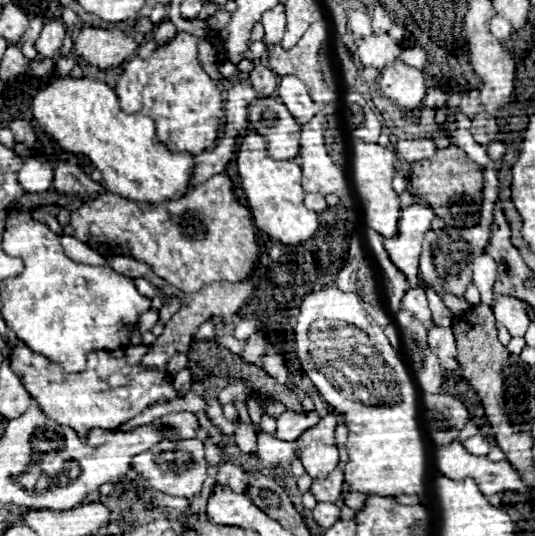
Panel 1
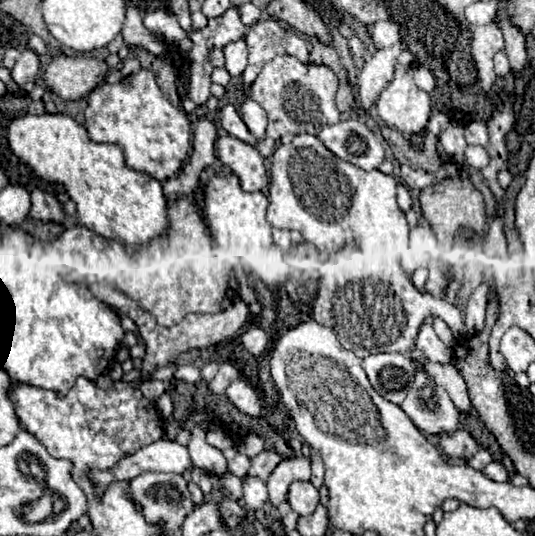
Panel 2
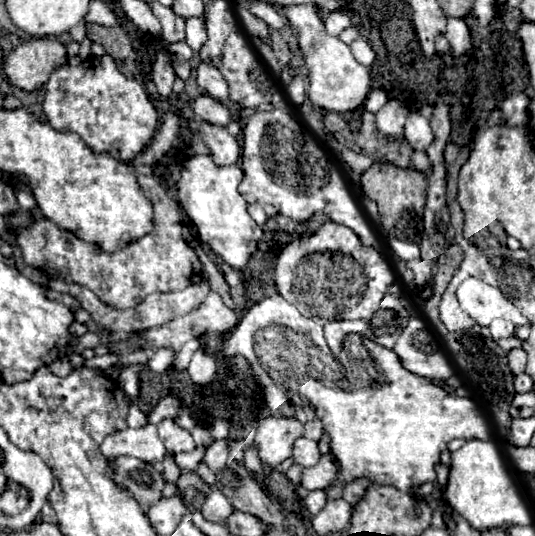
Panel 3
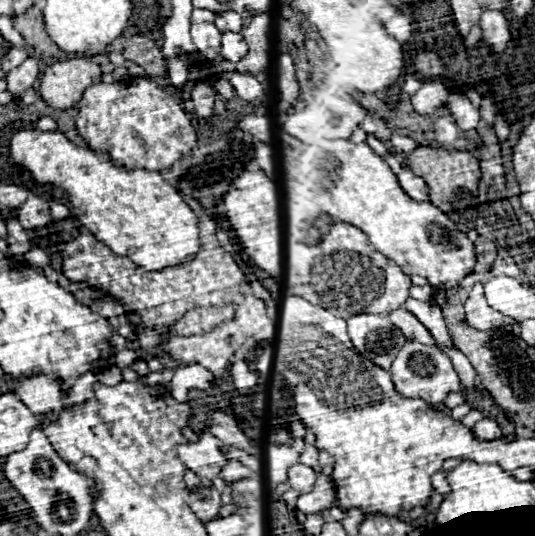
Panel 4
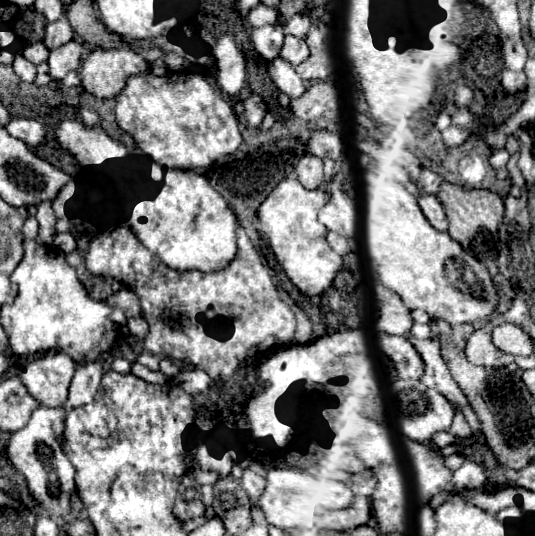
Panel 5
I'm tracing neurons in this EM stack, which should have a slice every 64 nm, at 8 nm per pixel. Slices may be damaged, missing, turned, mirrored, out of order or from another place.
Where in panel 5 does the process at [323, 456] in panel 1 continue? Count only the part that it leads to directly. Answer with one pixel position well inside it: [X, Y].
[336, 497]

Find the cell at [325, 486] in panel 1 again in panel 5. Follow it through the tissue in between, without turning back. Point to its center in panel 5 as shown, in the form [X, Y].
[350, 518]

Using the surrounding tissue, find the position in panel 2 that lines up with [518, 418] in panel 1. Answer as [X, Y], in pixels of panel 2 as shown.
[530, 446]

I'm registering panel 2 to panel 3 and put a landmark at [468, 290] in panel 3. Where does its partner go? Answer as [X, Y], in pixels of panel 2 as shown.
[510, 336]

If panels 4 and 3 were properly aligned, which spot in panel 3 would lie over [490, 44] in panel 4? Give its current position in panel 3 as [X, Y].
[454, 62]

